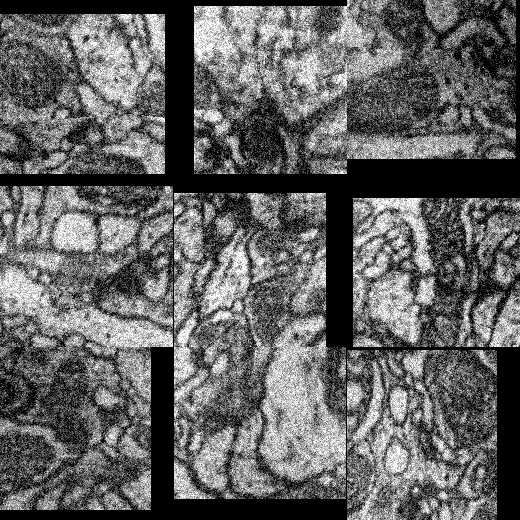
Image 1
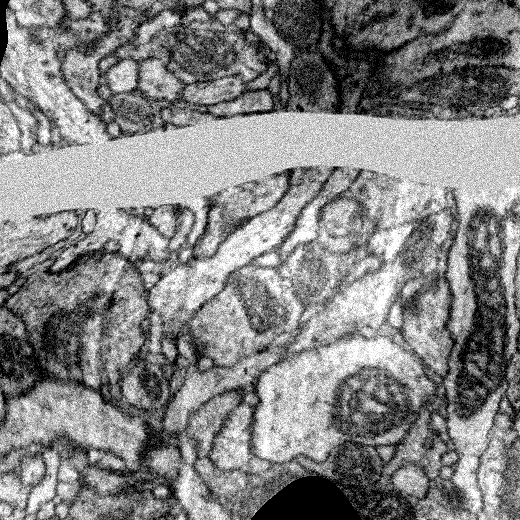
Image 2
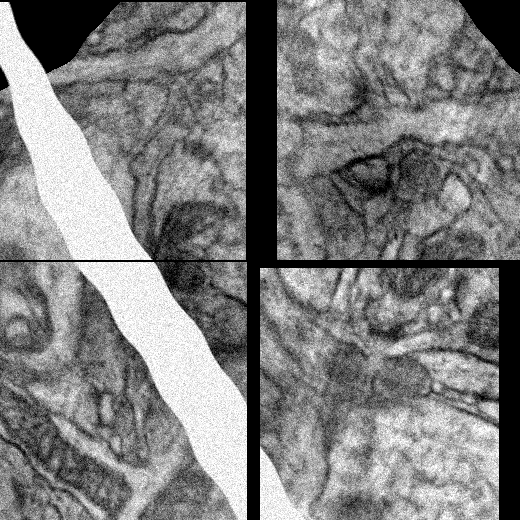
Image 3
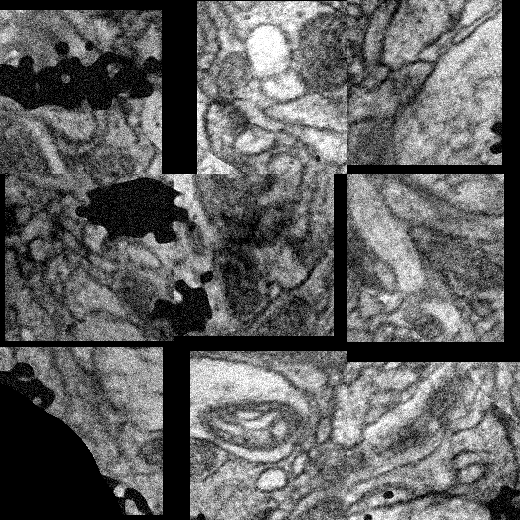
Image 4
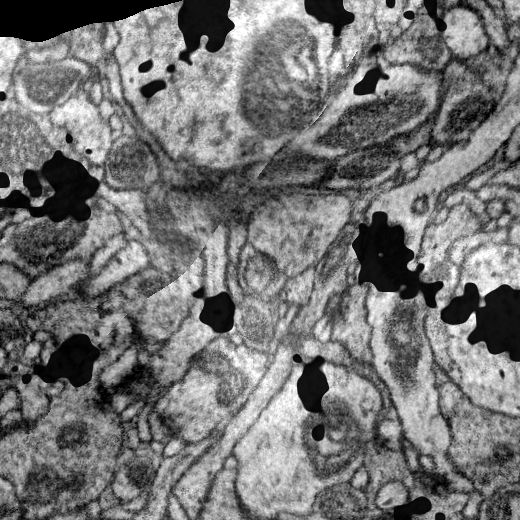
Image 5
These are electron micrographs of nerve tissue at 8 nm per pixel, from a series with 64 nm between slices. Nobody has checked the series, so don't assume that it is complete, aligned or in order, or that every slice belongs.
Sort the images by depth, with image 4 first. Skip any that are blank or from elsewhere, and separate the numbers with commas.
4, 1, 3, 2, 5

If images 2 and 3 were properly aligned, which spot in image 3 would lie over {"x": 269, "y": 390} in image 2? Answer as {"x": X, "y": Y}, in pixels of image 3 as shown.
{"x": 121, "y": 182}

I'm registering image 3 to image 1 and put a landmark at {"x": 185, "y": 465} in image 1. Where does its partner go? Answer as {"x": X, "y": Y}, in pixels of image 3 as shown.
{"x": 174, "y": 72}

